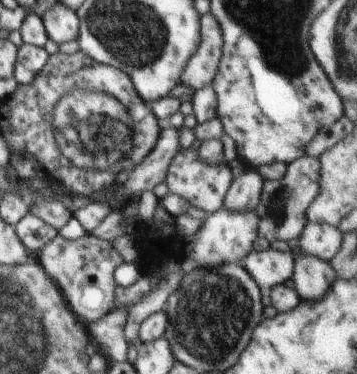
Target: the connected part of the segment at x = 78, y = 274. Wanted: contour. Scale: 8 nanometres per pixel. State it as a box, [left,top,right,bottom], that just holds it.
[36,233,125,322]

